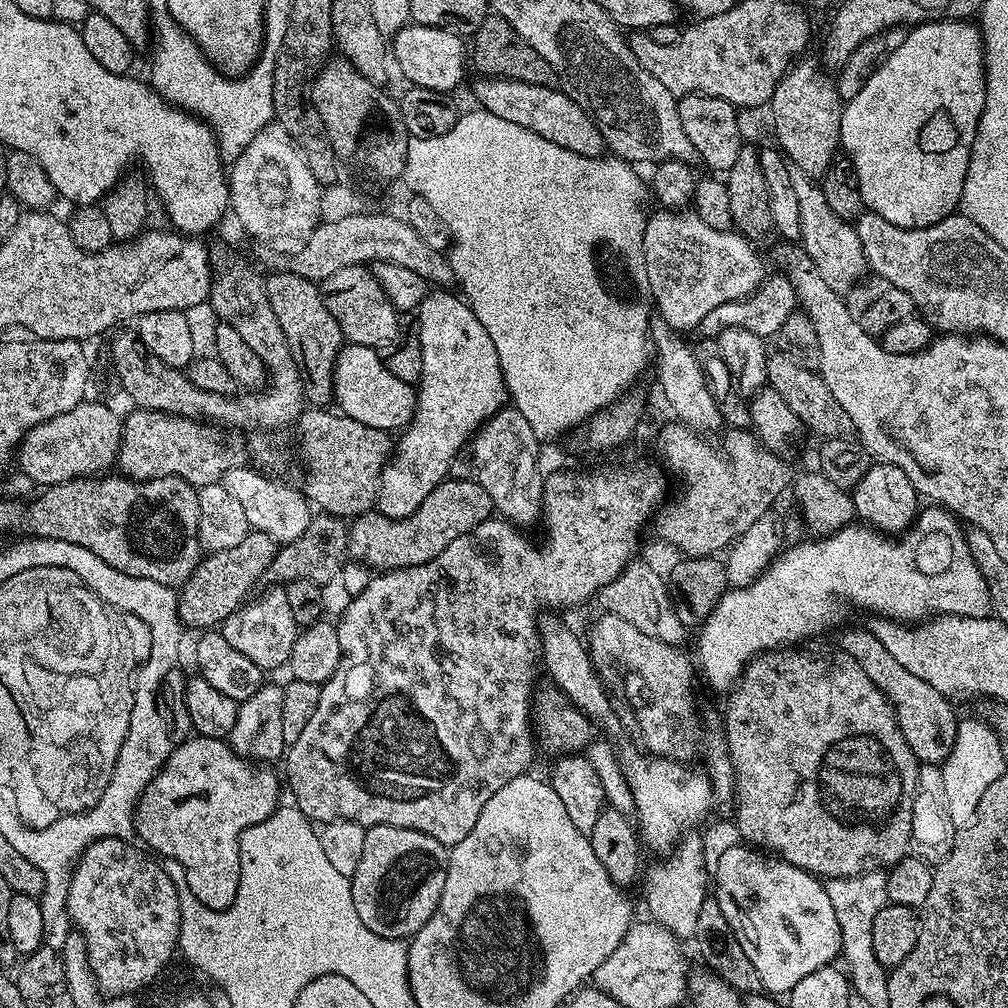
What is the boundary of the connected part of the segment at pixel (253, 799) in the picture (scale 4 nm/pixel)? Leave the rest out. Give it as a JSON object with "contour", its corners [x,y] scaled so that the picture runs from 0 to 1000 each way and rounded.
{"contour":[[[191,729],[172,741],[167,755],[159,761],[159,767],[143,781],[135,798],[133,825],[136,830],[139,828],[138,836],[156,850],[179,855],[184,860],[188,883],[197,895],[210,903],[222,904],[232,895],[234,869],[238,866],[240,830],[247,823],[253,822],[250,821],[253,817],[261,818],[271,813],[273,806],[270,805],[278,794],[280,774],[266,762],[269,761],[241,754],[225,733]]]}

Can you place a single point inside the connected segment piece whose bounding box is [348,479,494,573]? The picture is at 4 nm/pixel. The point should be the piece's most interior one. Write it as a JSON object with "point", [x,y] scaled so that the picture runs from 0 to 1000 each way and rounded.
{"point":[451,503]}

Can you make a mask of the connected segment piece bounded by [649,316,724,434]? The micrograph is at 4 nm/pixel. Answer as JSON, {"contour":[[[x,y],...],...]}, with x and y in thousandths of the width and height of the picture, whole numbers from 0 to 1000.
{"contour":[[[654,313],[648,314],[646,316],[646,319],[644,320],[644,334],[645,334],[645,339],[647,342],[647,349],[649,352],[649,355],[651,357],[651,373],[653,375],[653,379],[655,381],[655,385],[659,391],[660,397],[663,399],[666,407],[669,409],[670,413],[668,413],[674,420],[680,421],[683,424],[690,427],[691,429],[695,431],[703,431],[702,429],[706,429],[710,426],[713,425],[714,421],[718,419],[718,414],[714,410],[714,405],[713,405],[713,398],[710,396],[710,394],[707,392],[705,389],[705,382],[703,379],[703,376],[701,375],[700,370],[695,367],[695,364],[692,362],[692,357],[690,355],[690,350],[689,348],[686,345],[685,341],[681,341],[679,336],[677,336],[668,326],[664,324],[662,320],[658,316],[656,316]]]}

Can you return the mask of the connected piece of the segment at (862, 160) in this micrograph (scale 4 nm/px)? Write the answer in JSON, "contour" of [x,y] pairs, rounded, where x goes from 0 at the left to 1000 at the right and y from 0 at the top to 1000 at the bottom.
{"contour":[[[924,20],[922,24],[908,25],[898,35],[895,46],[891,46],[878,55],[872,65],[863,73],[859,85],[855,85],[855,89],[851,89],[851,93],[847,93],[847,97],[837,104],[833,126],[833,146],[843,156],[846,169],[849,171],[856,205],[862,210],[879,216],[879,220],[887,220],[887,224],[892,226],[927,224],[927,220],[935,220],[938,215],[945,213],[952,206],[954,185],[958,181],[958,169],[962,161],[970,121],[974,117],[974,109],[977,105],[976,37],[973,36],[971,27],[960,20]]]}

